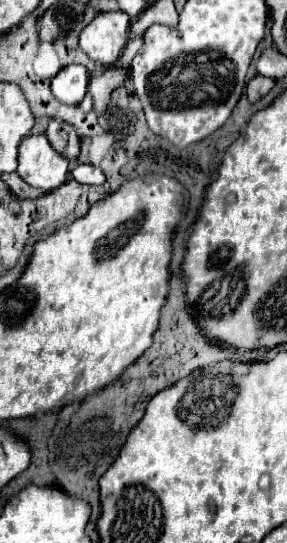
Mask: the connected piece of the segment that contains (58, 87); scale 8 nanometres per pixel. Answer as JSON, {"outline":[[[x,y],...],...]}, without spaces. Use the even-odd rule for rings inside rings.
{"outline":[[[68,65],[54,77],[52,95],[60,103],[78,105],[86,95],[88,79],[90,79],[90,75],[82,65]]]}

